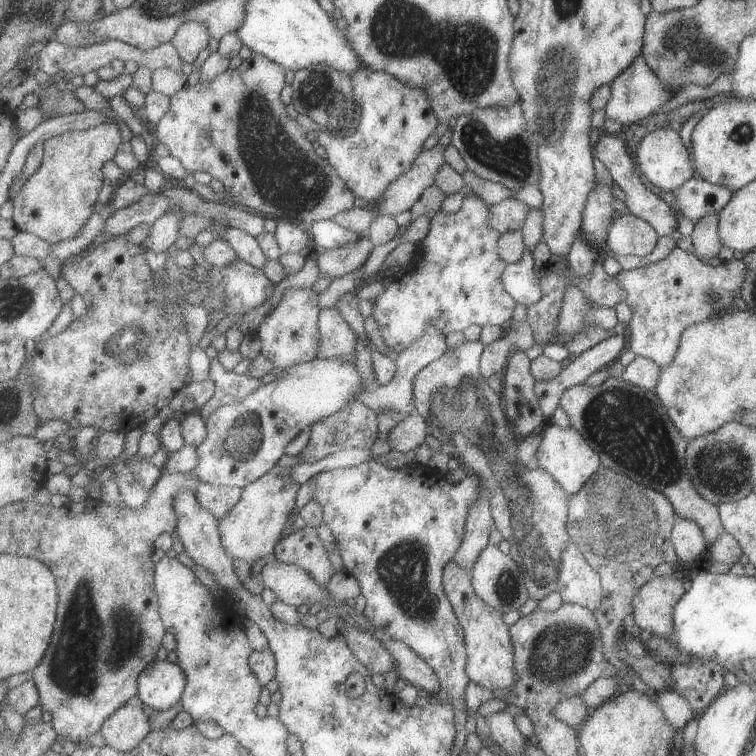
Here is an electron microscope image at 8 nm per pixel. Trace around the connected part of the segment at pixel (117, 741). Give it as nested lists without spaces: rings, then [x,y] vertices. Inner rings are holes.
[[[125,704],[103,724],[99,730],[107,742],[107,747],[119,752],[129,752],[139,747],[149,732],[152,732],[151,718],[133,704]]]

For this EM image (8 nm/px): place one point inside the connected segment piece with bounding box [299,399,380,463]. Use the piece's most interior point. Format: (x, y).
(357, 426)

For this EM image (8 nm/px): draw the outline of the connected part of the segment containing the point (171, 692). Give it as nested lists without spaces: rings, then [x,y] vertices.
[[[156,661],[139,678],[138,696],[153,710],[165,711],[183,700],[187,674],[176,663]]]

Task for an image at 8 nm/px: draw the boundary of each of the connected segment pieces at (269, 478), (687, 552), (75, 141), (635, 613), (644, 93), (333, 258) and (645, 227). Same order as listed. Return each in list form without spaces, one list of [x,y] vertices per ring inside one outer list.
[[[275,466],[266,476],[243,489],[242,500],[232,512],[220,521],[223,544],[233,559],[247,560],[253,564],[265,556],[275,555],[275,546],[285,537],[289,516],[297,508],[297,492],[301,485],[291,479],[292,467]]]
[[[678,519],[670,531],[670,540],[680,565],[688,565],[706,551],[703,534],[691,520]]]
[[[101,123],[87,130],[70,130],[57,134],[44,143],[42,165],[27,179],[21,190],[14,196],[14,220],[19,231],[26,231],[50,244],[75,239],[82,234],[83,228],[90,223],[104,188],[103,166],[108,160],[114,160],[123,144],[123,134],[119,124]]]
[[[673,575],[652,576],[633,596],[631,617],[635,625],[659,638],[672,639],[671,614],[683,594],[680,579]]]
[[[641,54],[623,70],[609,85],[610,96],[605,104],[605,120],[611,119],[623,127],[631,125],[655,113],[672,97],[671,88],[659,82],[659,78],[645,64]]]
[[[367,233],[363,235],[359,244],[355,242],[353,246],[349,244],[343,248],[325,249],[325,252],[317,258],[321,276],[336,279],[355,272],[367,262],[374,247],[375,245]]]
[[[618,206],[618,214],[607,230],[605,244],[615,256],[643,258],[653,250],[657,239],[655,230],[645,220]]]

